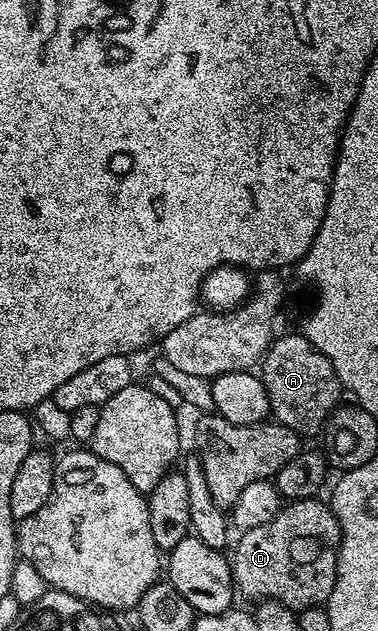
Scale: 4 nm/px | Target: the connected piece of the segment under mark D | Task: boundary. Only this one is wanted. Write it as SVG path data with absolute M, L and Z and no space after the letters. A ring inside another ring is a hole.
M309 499L307 501L293 501L285 504L281 508L279 515L274 519L270 519L270 523L262 523L262 527L254 527L253 529L245 529L239 534L240 542L235 545L230 553L230 560L232 562L232 583L237 594L240 593L244 597L249 597L252 603L259 603L261 601L276 601L280 605L286 606L293 611L301 609L311 609L313 607L320 607L325 604L330 595L330 591L334 587L334 579L336 578L336 555L340 547L340 524L338 519L332 514L331 508L327 504L324 505L320 499Z

